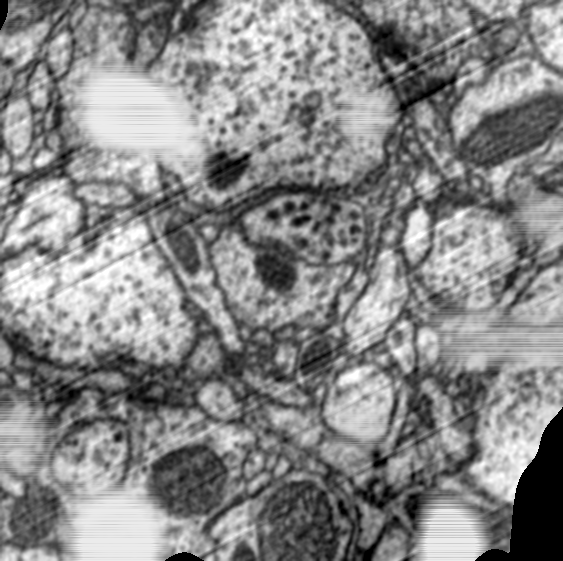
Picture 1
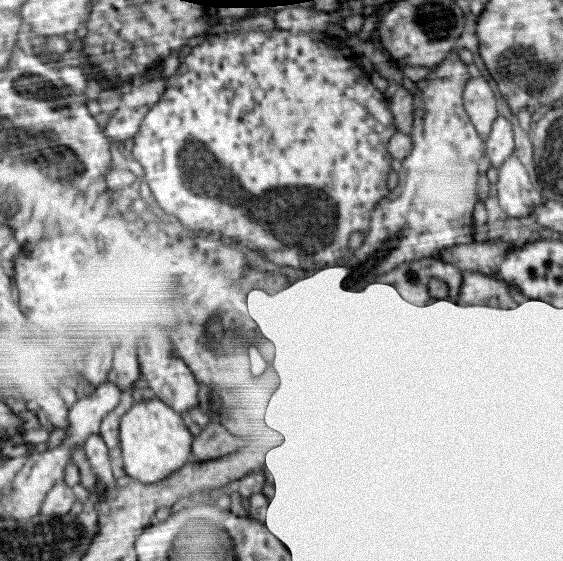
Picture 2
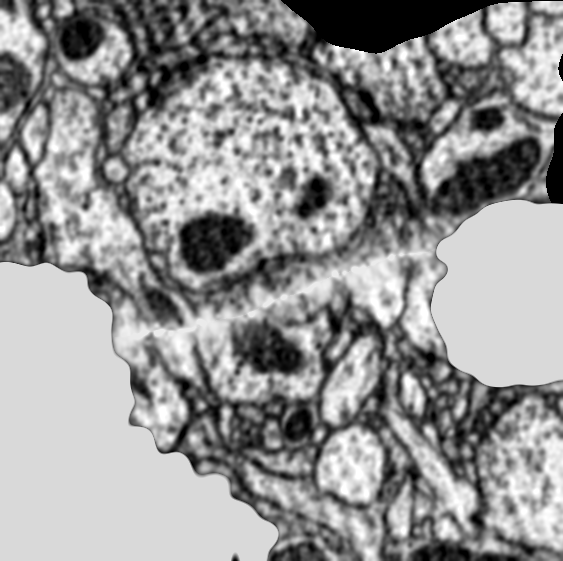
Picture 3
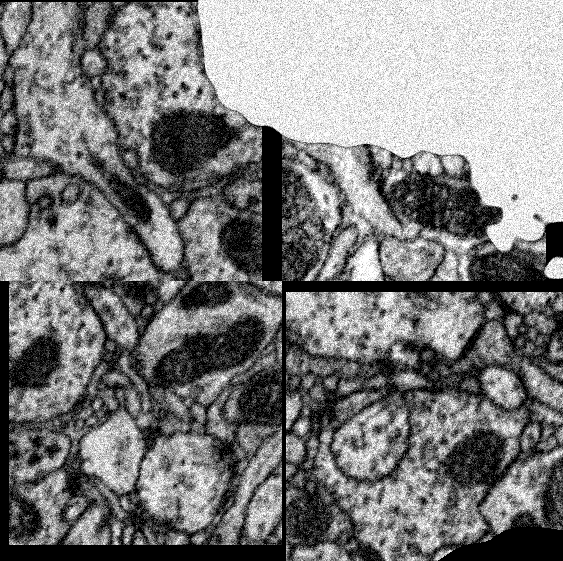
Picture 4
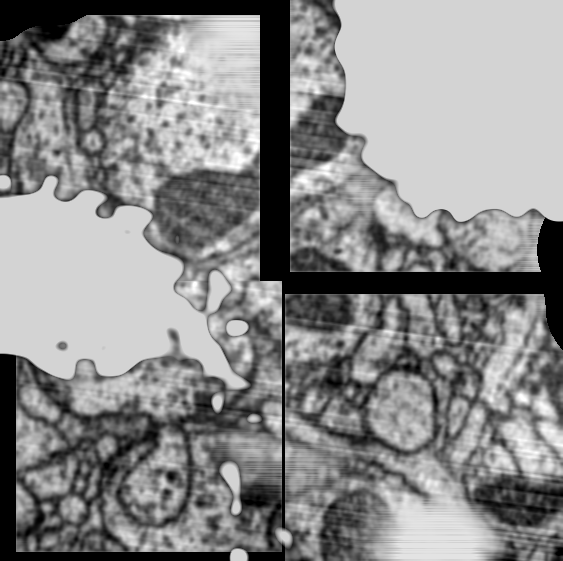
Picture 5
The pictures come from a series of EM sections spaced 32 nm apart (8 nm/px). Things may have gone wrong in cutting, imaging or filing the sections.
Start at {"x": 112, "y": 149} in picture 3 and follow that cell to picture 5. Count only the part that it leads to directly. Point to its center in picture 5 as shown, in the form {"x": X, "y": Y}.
{"x": 87, "y": 98}

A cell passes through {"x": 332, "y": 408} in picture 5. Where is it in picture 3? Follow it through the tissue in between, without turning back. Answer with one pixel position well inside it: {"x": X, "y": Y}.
{"x": 283, "y": 464}

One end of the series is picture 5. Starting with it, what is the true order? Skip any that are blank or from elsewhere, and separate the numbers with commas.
5, 2, 4, 3, 1

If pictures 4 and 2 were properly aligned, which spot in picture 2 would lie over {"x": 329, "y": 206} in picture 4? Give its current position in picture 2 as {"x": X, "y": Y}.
{"x": 153, "y": 553}

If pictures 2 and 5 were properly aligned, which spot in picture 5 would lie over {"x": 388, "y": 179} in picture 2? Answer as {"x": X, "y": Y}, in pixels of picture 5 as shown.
{"x": 106, "y": 173}

